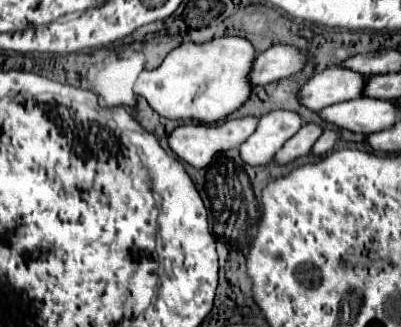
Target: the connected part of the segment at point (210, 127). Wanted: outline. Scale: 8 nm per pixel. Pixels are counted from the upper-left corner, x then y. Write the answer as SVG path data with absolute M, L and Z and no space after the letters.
M247 116L247 118L229 118L221 124L199 124L199 122L191 122L191 124L181 124L177 126L169 138L167 144L171 148L171 152L185 164L193 166L193 168L205 168L209 166L219 154L231 150L231 148L239 148L249 134L253 134L253 130L257 128L259 118L255 116Z

